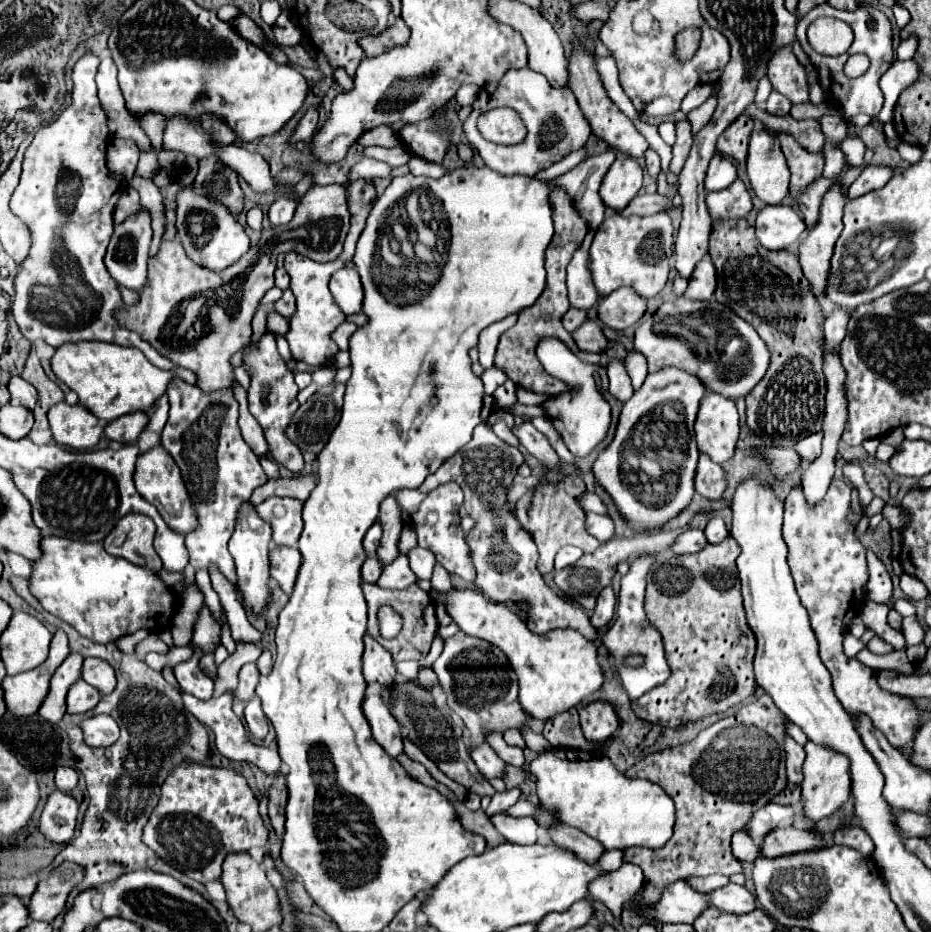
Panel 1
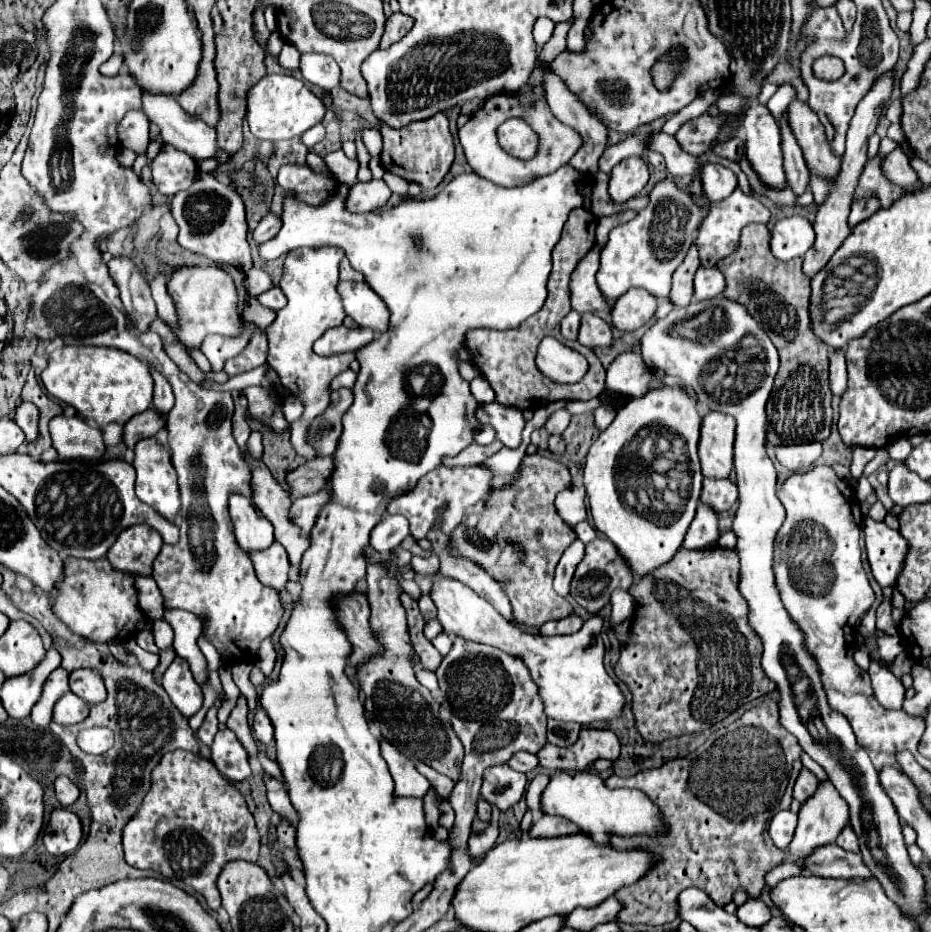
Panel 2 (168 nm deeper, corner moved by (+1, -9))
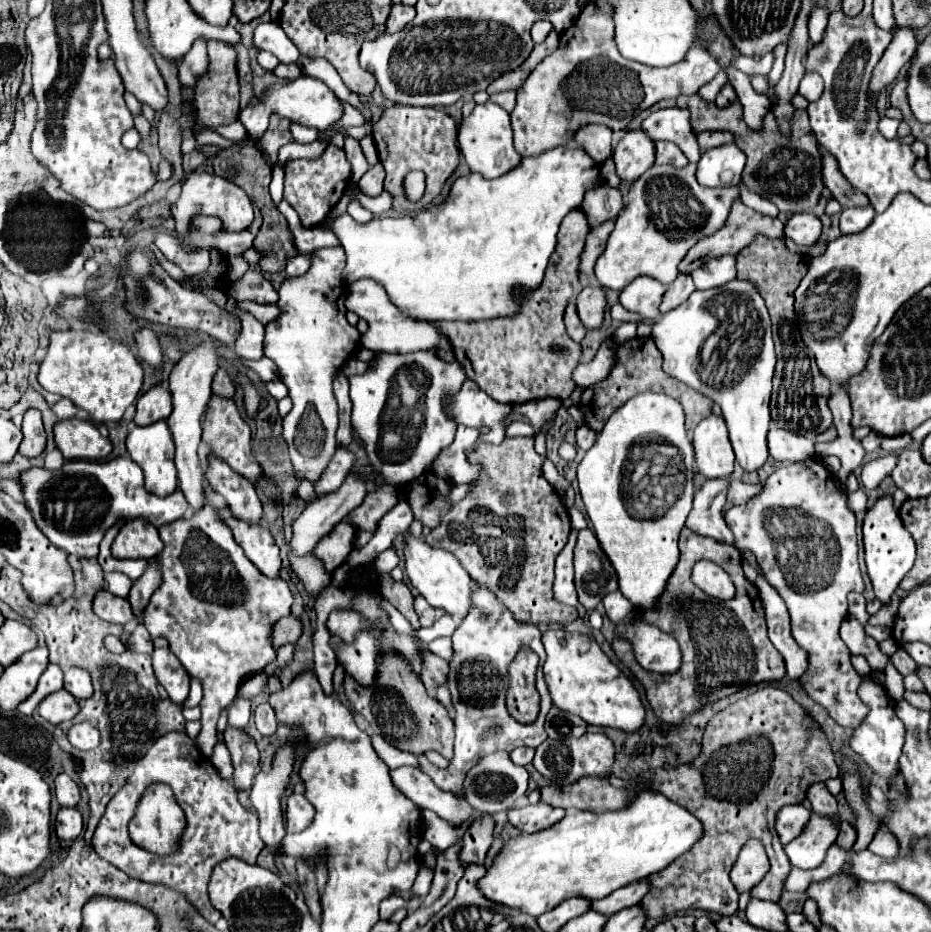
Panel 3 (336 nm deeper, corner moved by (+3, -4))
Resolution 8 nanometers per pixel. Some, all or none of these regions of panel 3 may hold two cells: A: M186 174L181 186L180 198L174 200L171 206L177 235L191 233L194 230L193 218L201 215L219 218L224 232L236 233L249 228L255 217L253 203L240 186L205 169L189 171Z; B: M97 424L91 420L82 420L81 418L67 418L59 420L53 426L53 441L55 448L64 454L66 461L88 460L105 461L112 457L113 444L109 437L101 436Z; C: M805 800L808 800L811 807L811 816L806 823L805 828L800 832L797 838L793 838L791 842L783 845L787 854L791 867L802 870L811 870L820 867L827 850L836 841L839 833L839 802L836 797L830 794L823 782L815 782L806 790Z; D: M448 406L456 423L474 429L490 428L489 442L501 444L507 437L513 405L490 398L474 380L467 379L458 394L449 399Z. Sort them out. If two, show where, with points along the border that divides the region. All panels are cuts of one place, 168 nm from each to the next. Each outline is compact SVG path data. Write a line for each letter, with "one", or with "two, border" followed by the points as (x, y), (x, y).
A: one
B: one
C: two, border (811, 811), (824, 815), (837, 818)
D: one

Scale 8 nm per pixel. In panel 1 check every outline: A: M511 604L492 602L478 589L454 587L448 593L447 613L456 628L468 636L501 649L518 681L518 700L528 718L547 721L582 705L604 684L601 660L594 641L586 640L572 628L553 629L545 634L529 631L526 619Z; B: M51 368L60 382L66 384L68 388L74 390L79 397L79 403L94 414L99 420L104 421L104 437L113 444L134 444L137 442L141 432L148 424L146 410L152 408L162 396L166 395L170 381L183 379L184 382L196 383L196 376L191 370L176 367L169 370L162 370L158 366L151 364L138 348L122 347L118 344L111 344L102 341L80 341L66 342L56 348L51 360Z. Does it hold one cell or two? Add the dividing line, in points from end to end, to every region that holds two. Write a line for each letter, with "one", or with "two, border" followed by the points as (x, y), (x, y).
A: one
B: two, border (145, 412), (132, 411), (116, 417), (105, 424)

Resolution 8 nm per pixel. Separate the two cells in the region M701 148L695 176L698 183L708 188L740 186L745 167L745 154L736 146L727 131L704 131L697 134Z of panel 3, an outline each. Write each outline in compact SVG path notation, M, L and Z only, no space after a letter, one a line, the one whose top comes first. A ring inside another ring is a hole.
M704 131L697 134L697 141L702 152L712 147L735 143L733 135L727 131Z
M735 143L712 147L701 153L695 176L708 188L740 186L745 162L745 154Z

